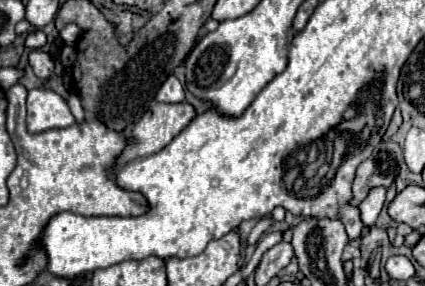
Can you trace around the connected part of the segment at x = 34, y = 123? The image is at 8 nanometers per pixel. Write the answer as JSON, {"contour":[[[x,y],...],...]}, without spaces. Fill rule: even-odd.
{"contour":[[[50,89],[28,91],[28,131],[42,133],[56,127],[70,127],[76,119],[68,103]]]}

